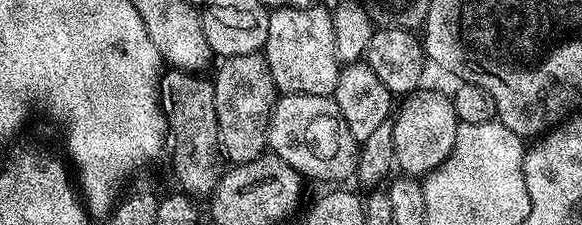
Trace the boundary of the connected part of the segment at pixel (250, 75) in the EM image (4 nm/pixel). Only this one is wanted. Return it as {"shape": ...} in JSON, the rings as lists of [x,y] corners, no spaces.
{"shape":[[[262,51],[226,57],[213,75],[219,146],[232,165],[253,162],[267,147],[267,124],[275,108],[277,89],[269,62]]]}

